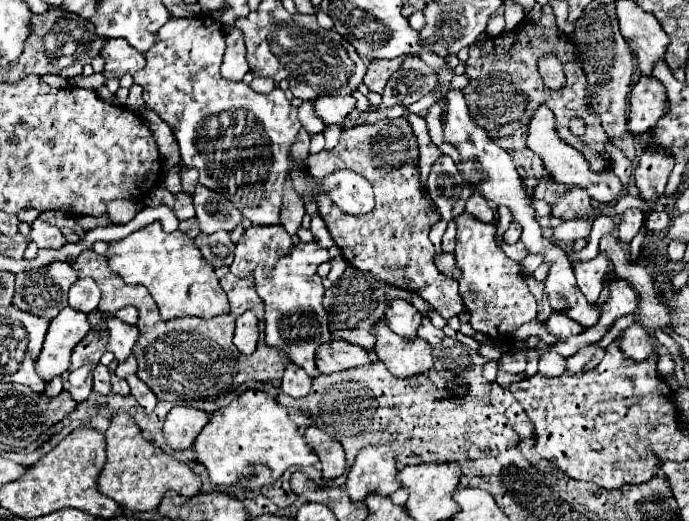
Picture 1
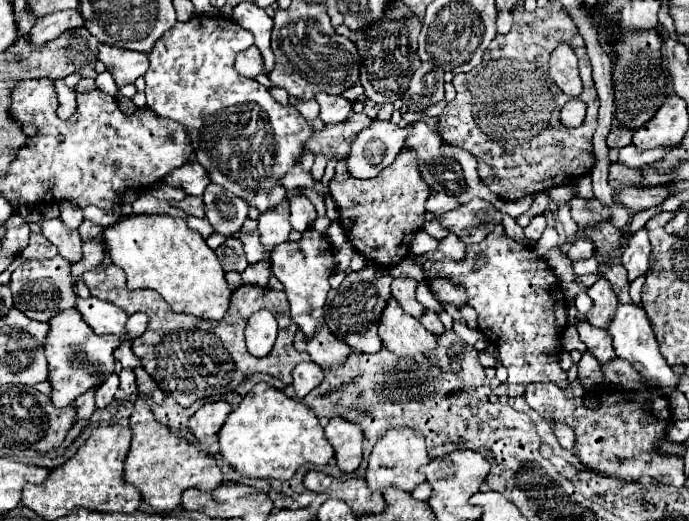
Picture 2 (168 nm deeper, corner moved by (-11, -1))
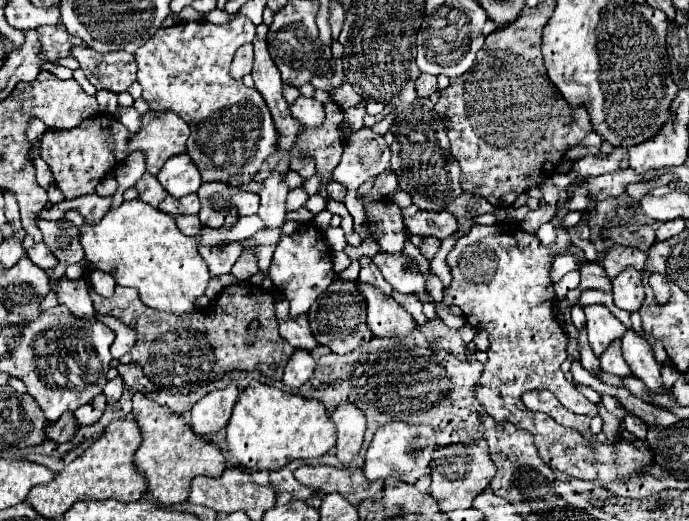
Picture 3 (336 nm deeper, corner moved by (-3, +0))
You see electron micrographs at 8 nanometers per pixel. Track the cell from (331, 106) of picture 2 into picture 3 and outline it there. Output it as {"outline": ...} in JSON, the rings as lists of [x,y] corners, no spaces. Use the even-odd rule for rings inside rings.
{"outline":[[[300,96],[294,104],[290,104],[290,114],[302,126],[320,126],[324,122],[324,106],[322,102],[316,102],[314,98]]]}

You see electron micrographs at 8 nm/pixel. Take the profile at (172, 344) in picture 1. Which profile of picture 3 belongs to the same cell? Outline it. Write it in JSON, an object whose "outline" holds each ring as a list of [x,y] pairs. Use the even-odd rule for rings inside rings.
{"outline":[[[230,284],[226,288],[220,290],[220,294],[212,300],[210,308],[216,310],[206,310],[206,312],[192,312],[192,314],[164,314],[160,310],[152,310],[148,306],[144,306],[144,302],[140,302],[138,292],[132,288],[120,288],[116,286],[116,292],[112,298],[102,298],[98,296],[92,288],[90,288],[90,296],[94,302],[94,308],[100,314],[110,314],[116,316],[122,324],[130,324],[136,330],[136,344],[130,350],[128,356],[122,356],[126,362],[136,362],[142,366],[144,374],[156,384],[158,390],[168,390],[168,394],[188,394],[198,390],[200,386],[208,386],[210,382],[214,382],[216,378],[222,378],[224,372],[240,368],[240,370],[258,370],[264,376],[270,376],[274,380],[282,378],[284,366],[288,362],[288,358],[294,354],[294,348],[288,346],[288,342],[284,340],[272,340],[268,336],[264,336],[266,332],[272,336],[272,332],[278,332],[278,320],[274,316],[274,298],[260,286],[254,284]],[[250,322],[258,322],[260,324],[260,336],[256,338],[256,342],[250,346],[246,340],[246,328],[250,326]]]}

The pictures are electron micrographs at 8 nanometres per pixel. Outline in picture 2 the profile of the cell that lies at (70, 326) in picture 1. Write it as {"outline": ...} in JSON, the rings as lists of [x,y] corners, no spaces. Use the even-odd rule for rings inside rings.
{"outline":[[[76,309],[60,311],[56,317],[50,319],[50,333],[44,343],[46,359],[48,359],[48,381],[54,387],[52,403],[56,407],[68,407],[74,403],[78,395],[88,391],[94,385],[102,385],[106,377],[114,369],[114,357],[112,351],[120,345],[114,337],[100,337],[96,335],[82,319],[82,315]]]}

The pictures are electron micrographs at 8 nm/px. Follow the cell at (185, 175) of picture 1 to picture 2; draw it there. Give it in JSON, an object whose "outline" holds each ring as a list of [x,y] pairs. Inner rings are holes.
{"outline":[[[190,163],[190,165],[182,165],[176,171],[168,173],[164,177],[164,181],[172,187],[182,187],[188,195],[202,195],[206,185],[210,183],[208,173],[204,171],[204,167],[200,167],[200,163]]]}

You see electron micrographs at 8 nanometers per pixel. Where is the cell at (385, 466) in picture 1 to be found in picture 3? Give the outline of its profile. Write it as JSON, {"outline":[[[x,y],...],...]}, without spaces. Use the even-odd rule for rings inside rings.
{"outline":[[[388,422],[372,438],[372,444],[366,452],[364,474],[368,480],[384,480],[388,476],[400,478],[404,482],[416,484],[416,480],[424,474],[430,474],[432,452],[438,448],[434,428],[422,424],[406,424],[406,422]]]}

